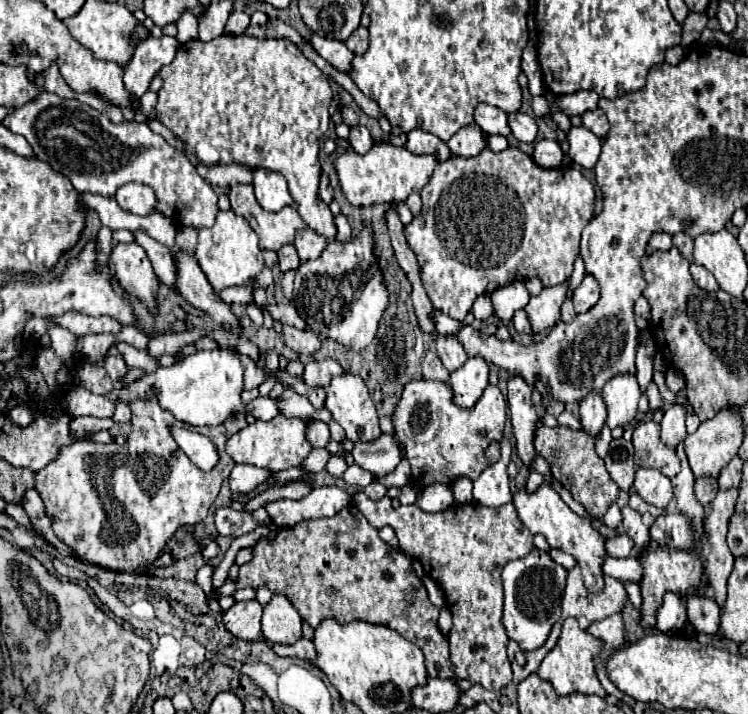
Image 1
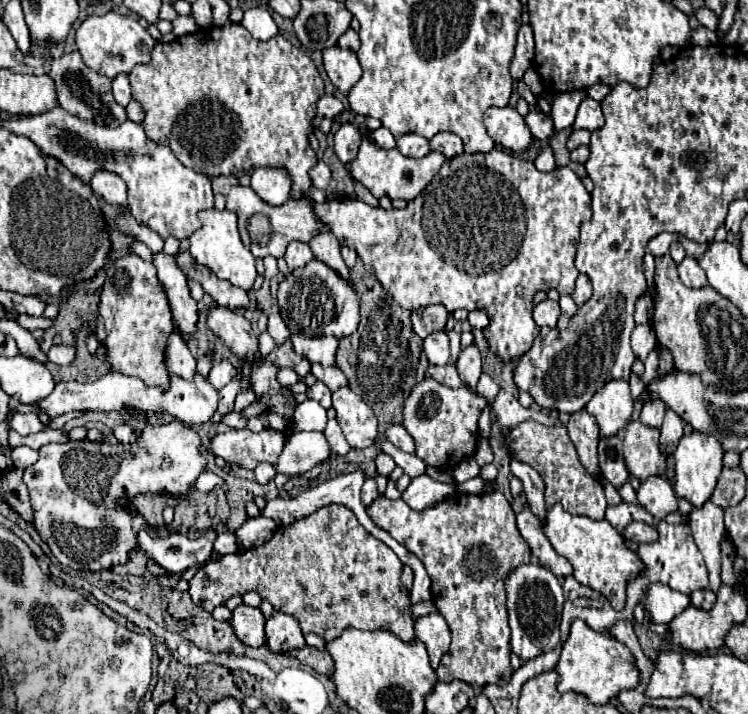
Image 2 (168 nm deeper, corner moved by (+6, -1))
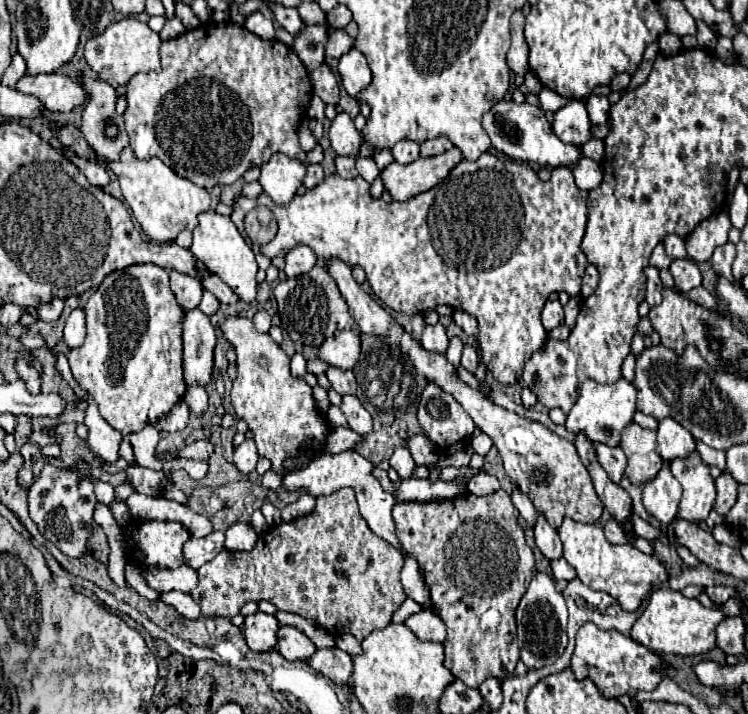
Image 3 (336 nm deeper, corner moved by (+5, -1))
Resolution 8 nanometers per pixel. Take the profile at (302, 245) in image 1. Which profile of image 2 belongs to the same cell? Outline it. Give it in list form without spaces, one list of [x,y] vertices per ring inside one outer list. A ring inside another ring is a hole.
[[[291,242],[291,244],[287,246],[285,262],[287,262],[287,266],[289,266],[289,272],[293,272],[295,268],[303,268],[309,260],[313,260],[313,252],[311,252],[309,244]]]

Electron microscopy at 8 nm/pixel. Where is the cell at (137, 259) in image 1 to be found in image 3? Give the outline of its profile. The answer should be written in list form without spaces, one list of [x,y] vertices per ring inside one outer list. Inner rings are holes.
[[[134,264],[108,274],[98,290],[90,296],[86,308],[86,340],[80,348],[68,352],[68,362],[78,386],[94,396],[100,416],[118,432],[132,434],[148,422],[166,414],[186,392],[182,378],[182,320],[184,310],[178,306],[168,284],[168,272],[156,264]]]

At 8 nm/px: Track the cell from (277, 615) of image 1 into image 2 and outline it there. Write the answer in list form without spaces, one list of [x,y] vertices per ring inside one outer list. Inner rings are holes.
[[[273,612],[273,616],[265,624],[267,632],[267,648],[275,654],[285,654],[305,646],[303,632],[297,620],[283,612]]]

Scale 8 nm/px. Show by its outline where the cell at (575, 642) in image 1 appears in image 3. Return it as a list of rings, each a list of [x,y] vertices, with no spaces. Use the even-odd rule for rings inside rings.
[[[592,622],[582,624],[576,634],[576,648],[572,654],[570,668],[576,680],[592,678],[604,698],[618,698],[636,690],[654,690],[666,674],[666,666],[662,664],[660,656],[652,654],[648,648],[634,642],[632,638],[622,636],[620,632],[600,630]]]

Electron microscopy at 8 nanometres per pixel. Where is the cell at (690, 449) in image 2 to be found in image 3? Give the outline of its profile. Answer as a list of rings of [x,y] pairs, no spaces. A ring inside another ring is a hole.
[[[694,450],[686,458],[672,460],[670,470],[684,488],[678,516],[688,522],[706,520],[716,498],[716,486],[714,478],[710,476],[710,466],[704,464],[700,454]]]

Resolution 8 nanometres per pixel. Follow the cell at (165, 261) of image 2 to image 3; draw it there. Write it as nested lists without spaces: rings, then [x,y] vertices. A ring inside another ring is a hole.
[[[200,310],[184,314],[184,380],[186,386],[202,384],[212,380],[212,358],[216,334],[208,316]]]

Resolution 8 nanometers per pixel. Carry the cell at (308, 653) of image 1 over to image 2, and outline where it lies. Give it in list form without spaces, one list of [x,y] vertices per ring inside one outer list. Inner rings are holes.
[[[305,646],[301,650],[293,650],[289,652],[293,658],[297,658],[301,664],[307,664],[309,668],[313,668],[315,672],[319,674],[325,674],[325,676],[331,676],[333,670],[335,670],[335,664],[333,664],[333,658],[323,652],[323,650],[317,650],[313,646]]]

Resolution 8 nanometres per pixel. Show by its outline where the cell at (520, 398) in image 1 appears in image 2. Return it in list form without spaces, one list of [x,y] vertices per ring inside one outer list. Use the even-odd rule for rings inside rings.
[[[515,458],[511,460],[511,472],[513,472],[513,476],[517,476],[523,482],[527,504],[529,504],[531,512],[539,518],[539,522],[545,522],[547,508],[545,508],[545,500],[543,500],[545,486],[543,486],[541,476],[529,464],[523,464],[523,462],[515,460]]]

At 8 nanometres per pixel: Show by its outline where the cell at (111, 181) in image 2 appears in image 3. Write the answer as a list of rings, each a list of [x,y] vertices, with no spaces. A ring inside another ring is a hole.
[[[72,156],[72,162],[84,172],[84,176],[88,178],[88,182],[92,186],[98,186],[98,188],[104,188],[110,184],[110,176],[108,176],[108,170],[98,164],[98,162],[90,162],[90,160],[82,160],[78,156]]]

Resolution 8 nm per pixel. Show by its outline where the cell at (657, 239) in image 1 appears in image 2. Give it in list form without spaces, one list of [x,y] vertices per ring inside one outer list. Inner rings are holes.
[[[663,232],[663,234],[655,236],[655,238],[649,242],[647,250],[649,250],[653,256],[663,256],[663,254],[667,254],[667,252],[669,252],[669,244],[671,244],[673,240],[675,240],[675,236],[673,236],[673,234]]]

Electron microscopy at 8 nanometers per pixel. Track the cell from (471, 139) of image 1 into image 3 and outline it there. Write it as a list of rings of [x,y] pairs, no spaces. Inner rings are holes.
[[[438,136],[438,138],[432,138],[432,140],[426,140],[420,144],[420,156],[436,156],[436,154],[442,154],[446,150],[450,150],[454,144],[446,138],[446,136]]]

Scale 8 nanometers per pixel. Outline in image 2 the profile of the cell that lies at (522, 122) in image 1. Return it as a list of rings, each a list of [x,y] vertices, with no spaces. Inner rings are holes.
[[[529,112],[525,116],[525,122],[537,140],[547,140],[547,138],[555,136],[553,120],[551,120],[551,116],[545,116],[543,112]]]

